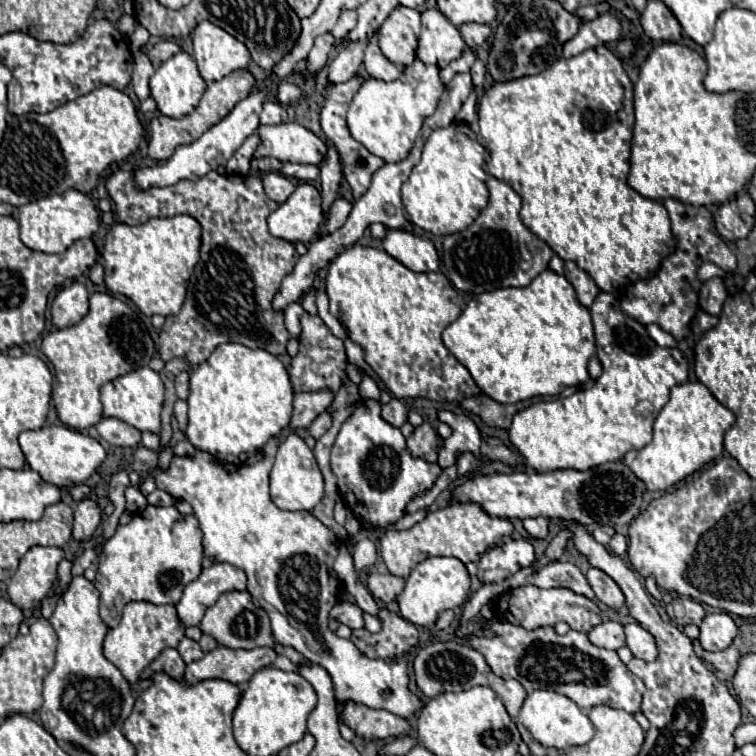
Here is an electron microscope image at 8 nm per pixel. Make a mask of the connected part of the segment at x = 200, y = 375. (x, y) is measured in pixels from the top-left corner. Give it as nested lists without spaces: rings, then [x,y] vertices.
[[[226,343],[226,345],[218,345],[216,351],[204,361],[200,363],[198,367],[192,369],[190,373],[190,393],[188,393],[188,425],[186,425],[186,437],[188,441],[196,447],[196,449],[204,449],[208,451],[210,455],[214,455],[218,461],[222,463],[236,463],[238,461],[238,455],[240,453],[254,453],[256,449],[264,447],[266,441],[274,435],[278,435],[288,423],[290,423],[290,417],[292,417],[292,383],[288,379],[288,371],[286,367],[280,363],[278,357],[274,357],[272,353],[264,351],[264,349],[250,349],[250,347],[244,347],[240,343]]]

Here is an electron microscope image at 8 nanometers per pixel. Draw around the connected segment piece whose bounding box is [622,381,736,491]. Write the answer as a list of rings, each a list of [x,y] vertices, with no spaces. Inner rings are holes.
[[[700,381],[676,385],[670,391],[670,401],[662,407],[654,421],[652,443],[640,451],[628,451],[622,461],[630,465],[632,473],[640,481],[644,481],[648,491],[664,491],[718,457],[724,451],[724,433],[734,425],[734,421],[734,413],[716,401],[716,397]]]

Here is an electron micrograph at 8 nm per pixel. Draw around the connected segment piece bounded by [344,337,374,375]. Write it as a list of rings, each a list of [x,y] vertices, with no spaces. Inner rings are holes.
[[[346,337],[346,339],[344,339],[344,347],[346,347],[348,359],[350,359],[358,369],[364,369],[368,375],[374,375],[372,369],[370,369],[370,365],[364,361],[364,353],[362,353],[362,347],[360,347],[358,343],[354,343],[350,337]]]

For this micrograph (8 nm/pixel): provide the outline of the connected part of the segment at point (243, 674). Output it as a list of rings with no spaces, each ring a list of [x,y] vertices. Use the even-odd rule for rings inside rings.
[[[216,647],[214,651],[208,651],[200,661],[188,663],[184,679],[188,685],[204,679],[224,679],[240,685],[248,683],[258,669],[272,665],[274,659],[274,649]]]

